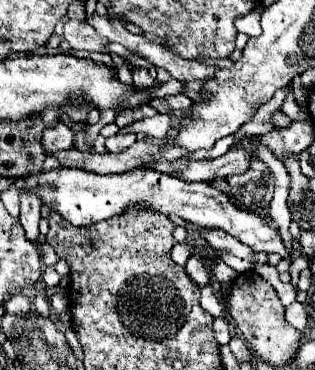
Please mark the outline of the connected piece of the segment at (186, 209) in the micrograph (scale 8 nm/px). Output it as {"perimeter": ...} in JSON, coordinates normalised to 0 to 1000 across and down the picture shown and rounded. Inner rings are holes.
{"perimeter":[[[181,454],[162,465],[137,465],[117,476],[105,470],[105,476],[54,486],[60,519],[111,508],[111,503],[124,503],[130,541],[149,546],[156,562],[181,568],[200,589],[213,589],[213,600],[225,600],[232,611],[308,605],[321,595],[340,595],[390,573],[397,562],[467,557],[517,578],[562,578],[581,595],[600,595],[638,616],[702,616],[721,632],[765,649],[771,659],[803,665],[803,676],[835,676],[854,686],[873,681],[898,703],[924,692],[924,681],[898,659],[886,622],[860,611],[841,584],[746,562],[708,519],[683,514],[670,497],[651,497],[651,492],[600,497],[537,470],[511,470],[511,465],[460,459],[460,454],[435,454],[416,465],[390,465],[390,470],[346,470],[346,476],[295,470],[276,459],[238,459],[238,454]]]}

